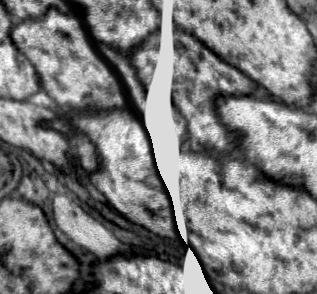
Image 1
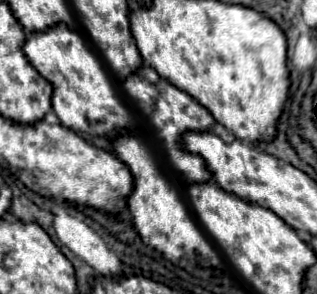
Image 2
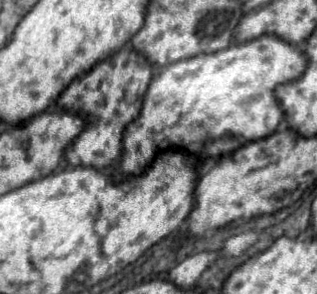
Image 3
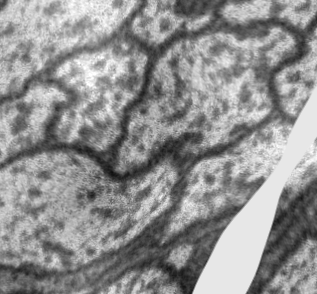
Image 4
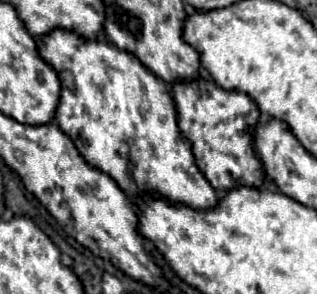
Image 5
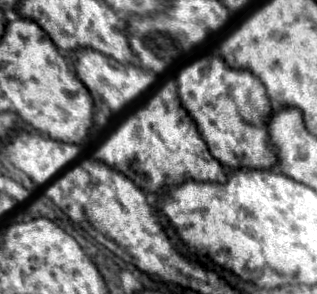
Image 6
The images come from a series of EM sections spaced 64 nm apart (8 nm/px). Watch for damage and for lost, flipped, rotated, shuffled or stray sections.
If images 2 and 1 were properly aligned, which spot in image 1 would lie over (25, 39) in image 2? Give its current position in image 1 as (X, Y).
(19, 29)

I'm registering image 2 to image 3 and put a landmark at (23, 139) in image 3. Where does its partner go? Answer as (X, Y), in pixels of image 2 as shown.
(255, 164)

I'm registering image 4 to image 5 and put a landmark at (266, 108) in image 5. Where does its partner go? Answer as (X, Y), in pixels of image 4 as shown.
(37, 71)

